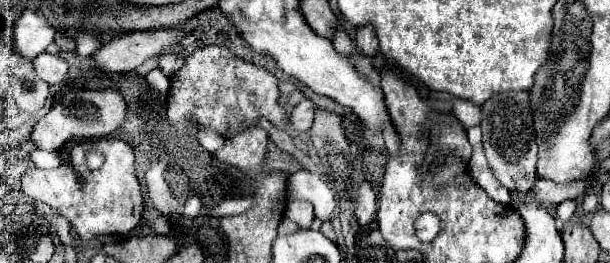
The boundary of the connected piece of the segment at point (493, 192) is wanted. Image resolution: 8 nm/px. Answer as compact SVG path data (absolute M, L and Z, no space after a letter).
M480 126L468 129L468 141L472 143L472 156L468 164L468 173L478 185L488 193L490 199L494 199L500 205L508 205L512 201L510 191L504 189L496 178L493 177L483 153L482 132Z

